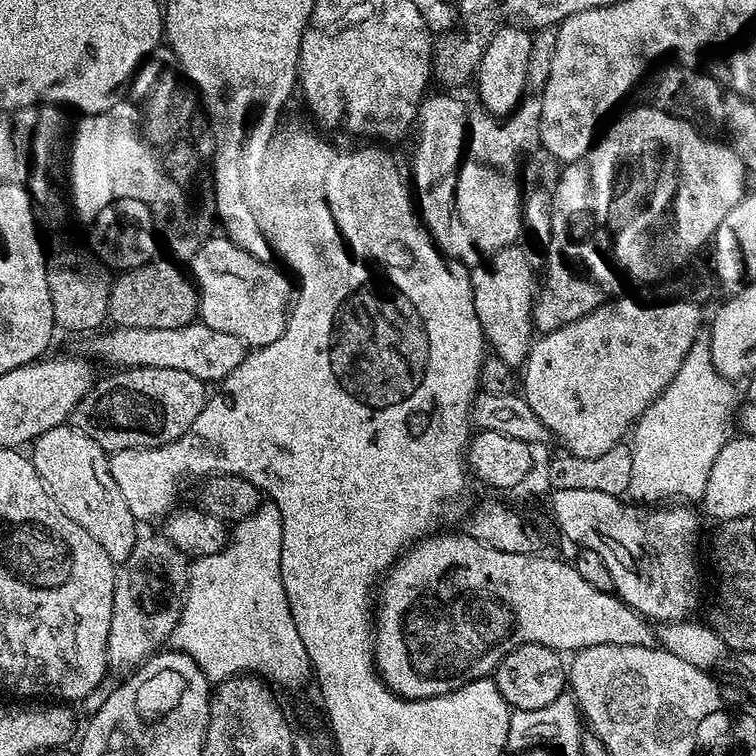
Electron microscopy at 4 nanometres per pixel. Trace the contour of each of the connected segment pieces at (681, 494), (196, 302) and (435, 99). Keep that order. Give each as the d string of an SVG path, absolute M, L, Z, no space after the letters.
M697 339L686 354L678 374L662 390L659 398L640 417L630 436L634 467L630 473L627 495L645 506L665 502L703 501L706 482L714 458L722 450L730 433L724 427L737 409L735 383L721 376L712 361L712 346L707 339Z
M153 258L137 268L121 271L115 277L107 311L113 325L174 330L186 327L197 319L200 311L200 294L195 283L185 269L184 272L180 269L183 267L179 263L165 259Z
M425 95L414 125L416 141L412 144L412 176L416 179L416 184L420 187L420 190L431 188L432 185L442 182L442 178L453 175L459 169L465 159L466 145L470 139L470 112L469 109L464 109L463 102L455 100L452 96L432 95Z

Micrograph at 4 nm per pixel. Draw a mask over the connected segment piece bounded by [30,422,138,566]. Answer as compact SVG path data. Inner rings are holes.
M68 422L37 436L31 448L32 465L38 470L47 495L56 507L78 522L78 526L82 526L82 530L86 530L86 534L106 550L113 564L124 564L136 545L138 522L134 514L130 514L130 506L126 506L126 498L122 498L118 482L114 482L114 474L110 474L109 453L98 446L94 438Z

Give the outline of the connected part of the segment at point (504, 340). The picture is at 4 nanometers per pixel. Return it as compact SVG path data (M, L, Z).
M515 244L504 247L493 255L485 267L471 269L474 289L475 313L483 328L485 341L493 355L510 368L527 361L534 343L535 325L532 311L535 308L536 285L529 256Z

